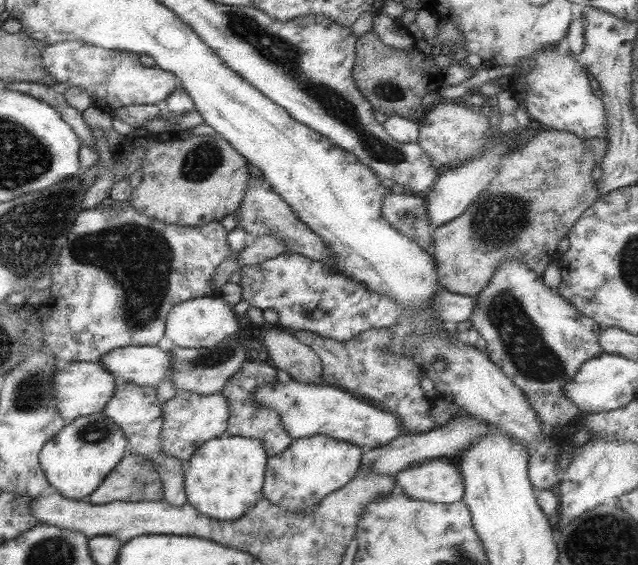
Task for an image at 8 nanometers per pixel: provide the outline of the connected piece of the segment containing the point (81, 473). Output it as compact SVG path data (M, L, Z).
M102 412L90 414L66 424L51 440L45 443L39 453L39 466L43 470L47 483L53 486L58 494L65 498L81 501L83 497L90 496L103 483L103 479L128 454L128 448L127 438L115 422L107 418Z

